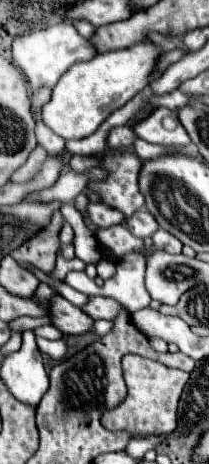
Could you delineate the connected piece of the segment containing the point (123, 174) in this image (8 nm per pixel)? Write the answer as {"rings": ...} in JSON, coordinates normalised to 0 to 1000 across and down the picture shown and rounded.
{"rings":[[[526,328],[507,332],[498,341],[459,341],[459,336],[392,336],[392,332],[344,332],[335,345],[325,345],[325,358],[335,366],[373,371],[373,375],[421,375],[431,362],[469,358],[488,366],[507,366],[507,384],[498,388],[421,388],[411,405],[450,418],[478,422],[478,435],[498,435],[507,444],[526,448],[555,448],[574,453],[603,470],[632,466],[679,440],[689,440],[689,427],[660,409],[660,371],[670,371],[670,341],[641,332],[641,328]]]}

